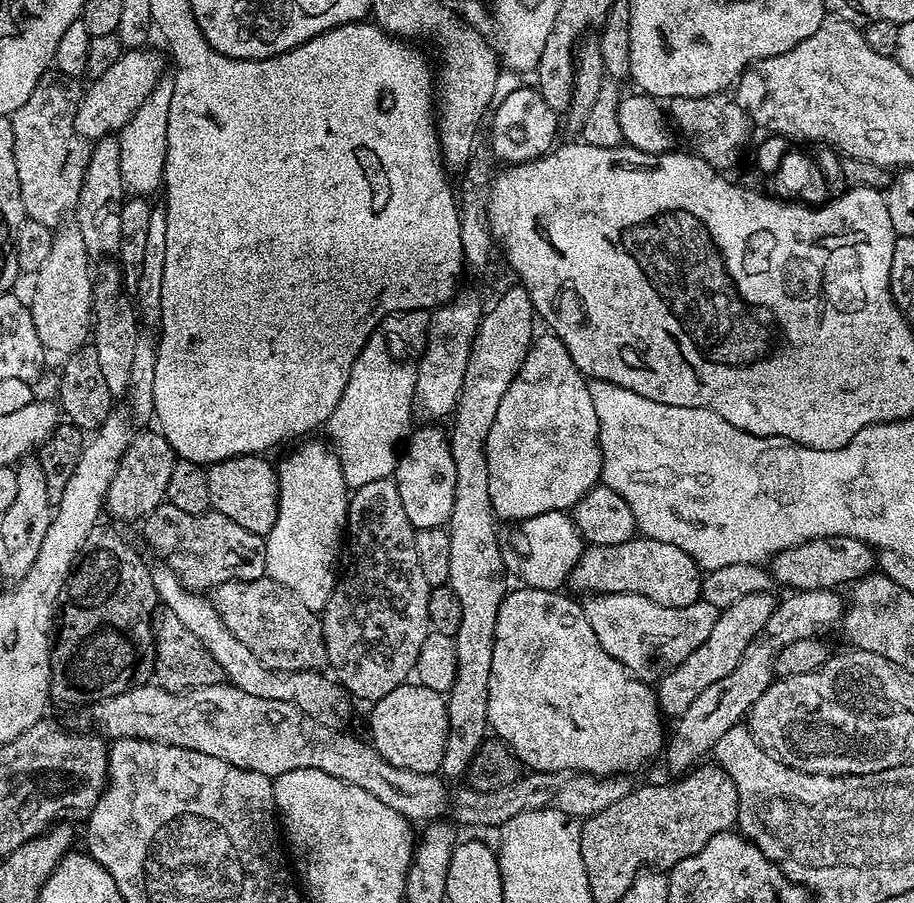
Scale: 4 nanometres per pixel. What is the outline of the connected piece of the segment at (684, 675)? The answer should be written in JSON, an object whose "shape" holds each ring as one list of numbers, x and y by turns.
{"shape":[[772,592,746,594,746,598,738,598,738,602,719,609,714,630,710,630,710,638,706,638,706,642,702,642,702,646,698,646,698,650,694,650,690,658,678,662,678,666,668,669,659,677,660,685,657,683,654,691,661,713,665,717,680,717,689,708,690,702,694,702,694,698,702,694,702,690,714,686,714,682,720,681,721,678,726,678,726,674,730,674,730,670,734,670,734,666,742,662,746,646,750,646,762,626,766,626,770,614,774,614,778,603,777,597,774,597]]}

